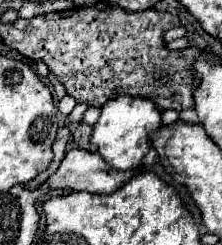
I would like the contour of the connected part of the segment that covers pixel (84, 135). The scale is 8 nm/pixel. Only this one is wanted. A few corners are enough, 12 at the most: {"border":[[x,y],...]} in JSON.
{"border":[[80,123],[72,133],[78,147],[96,151],[90,143],[92,125]]}

